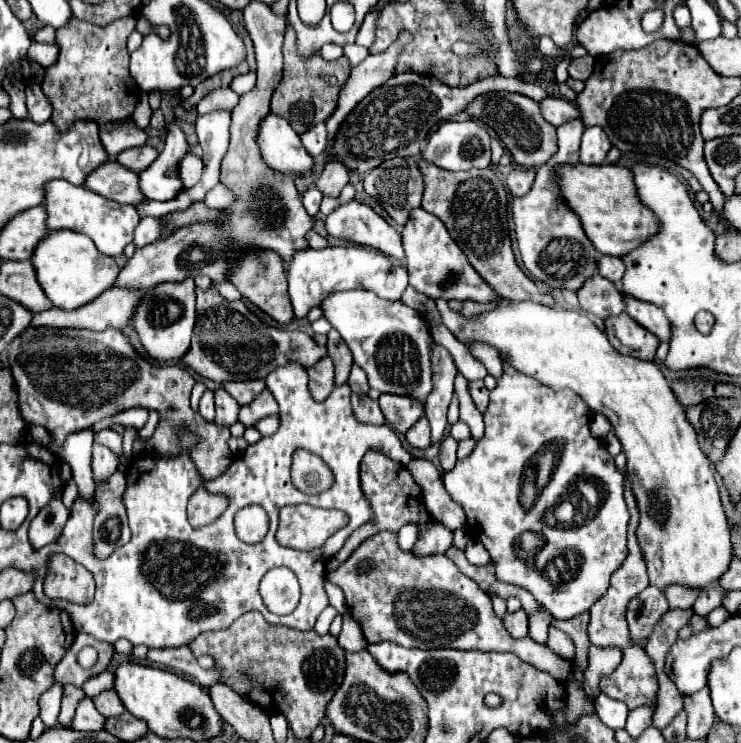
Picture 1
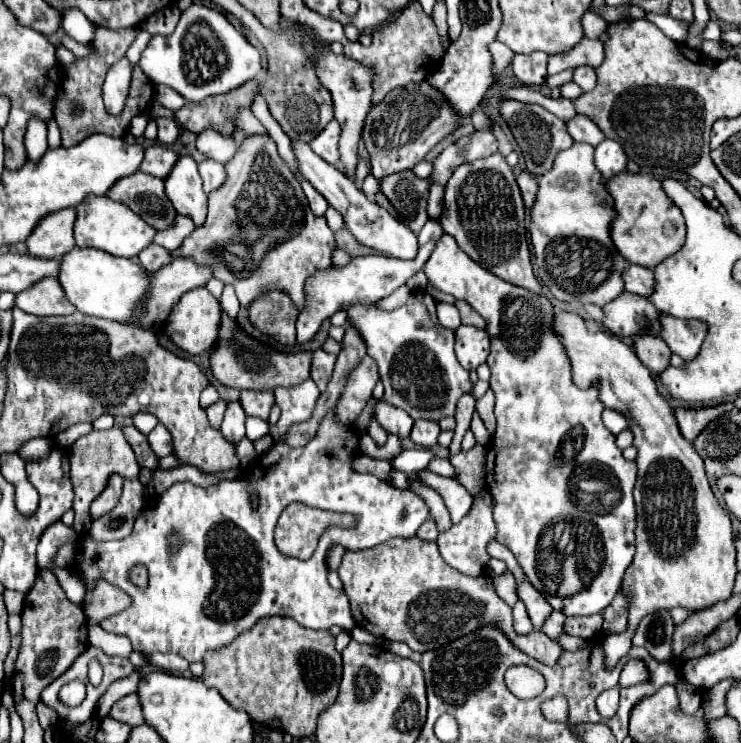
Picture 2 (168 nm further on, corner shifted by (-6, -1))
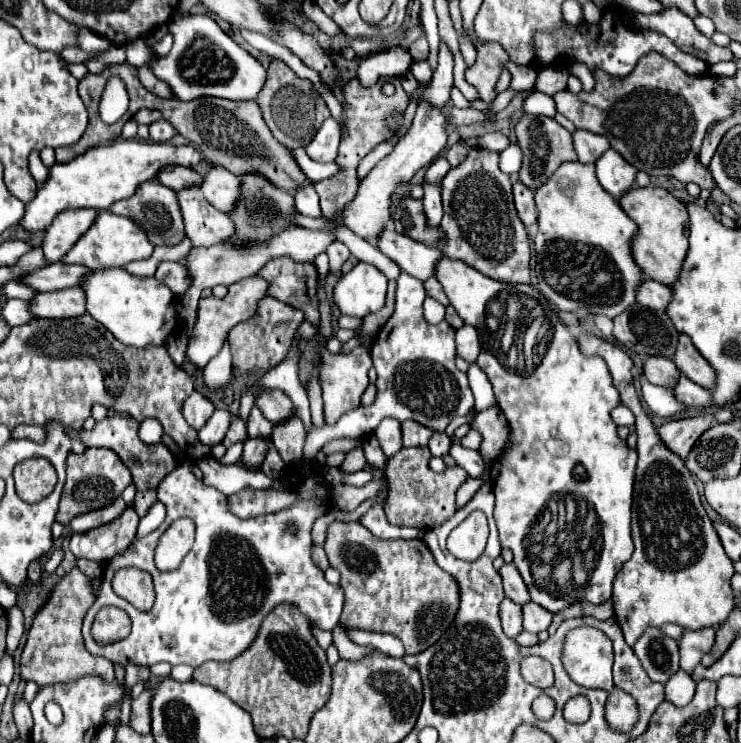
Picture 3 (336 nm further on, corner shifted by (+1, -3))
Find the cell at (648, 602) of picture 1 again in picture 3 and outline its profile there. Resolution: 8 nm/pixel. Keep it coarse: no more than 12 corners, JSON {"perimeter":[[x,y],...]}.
{"perimeter":[[657,627],[633,651],[655,683],[679,671],[679,645]]}

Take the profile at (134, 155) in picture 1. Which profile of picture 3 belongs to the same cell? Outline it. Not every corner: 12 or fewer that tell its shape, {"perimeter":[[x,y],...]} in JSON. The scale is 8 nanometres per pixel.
{"perimeter":[[171,165],[157,179],[173,191],[199,187],[203,177],[189,167]]}

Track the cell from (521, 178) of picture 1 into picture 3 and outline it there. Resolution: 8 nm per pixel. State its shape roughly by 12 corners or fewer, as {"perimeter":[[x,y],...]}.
{"perimeter":[[513,185],[515,209],[527,229],[537,223],[533,191]]}

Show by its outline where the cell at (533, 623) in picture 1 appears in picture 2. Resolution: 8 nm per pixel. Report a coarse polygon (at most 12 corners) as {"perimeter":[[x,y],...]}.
{"perimeter":[[528,581],[518,587],[534,629],[542,631],[550,603]]}

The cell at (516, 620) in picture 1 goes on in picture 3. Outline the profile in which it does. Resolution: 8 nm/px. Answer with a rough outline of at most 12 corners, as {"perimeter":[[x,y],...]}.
{"perimeter":[[503,599],[499,617],[507,637],[523,631],[521,605]]}

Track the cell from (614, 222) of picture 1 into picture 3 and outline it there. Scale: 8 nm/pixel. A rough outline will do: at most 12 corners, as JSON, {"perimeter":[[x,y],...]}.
{"perimeter":[[659,187],[621,201],[639,225],[633,257],[673,285],[685,261],[687,207]]}

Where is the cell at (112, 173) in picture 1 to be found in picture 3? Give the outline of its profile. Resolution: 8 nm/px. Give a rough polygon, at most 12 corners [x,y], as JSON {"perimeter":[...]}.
{"perimeter":[[157,179],[111,205],[153,245],[185,237],[177,193]]}

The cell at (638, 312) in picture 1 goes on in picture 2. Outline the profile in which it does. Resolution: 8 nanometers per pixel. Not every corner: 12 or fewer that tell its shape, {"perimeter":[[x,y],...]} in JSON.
{"perimeter":[[660,315],[660,337],[672,353],[694,359],[704,321]]}

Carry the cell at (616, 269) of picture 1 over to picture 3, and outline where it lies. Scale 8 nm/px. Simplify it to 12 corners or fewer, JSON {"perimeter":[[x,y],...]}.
{"perimeter":[[645,279],[637,289],[637,303],[667,311],[671,289]]}

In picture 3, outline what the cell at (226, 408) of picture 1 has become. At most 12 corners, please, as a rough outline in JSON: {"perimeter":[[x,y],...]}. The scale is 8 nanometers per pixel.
{"perimeter":[[233,421],[223,445],[231,447],[247,439],[245,423]]}

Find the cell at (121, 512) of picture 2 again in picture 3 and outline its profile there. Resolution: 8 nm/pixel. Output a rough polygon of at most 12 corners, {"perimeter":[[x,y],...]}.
{"perimeter":[[135,509],[71,535],[75,557],[103,563],[133,543]]}

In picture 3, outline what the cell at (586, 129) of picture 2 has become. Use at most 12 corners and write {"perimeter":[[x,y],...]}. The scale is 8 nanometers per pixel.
{"perimeter":[[583,129],[573,133],[581,163],[595,163],[611,149],[605,137]]}

